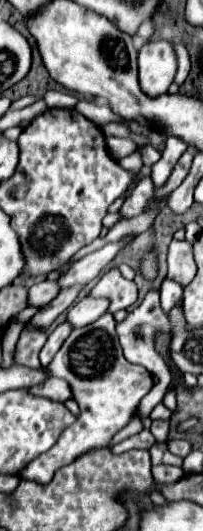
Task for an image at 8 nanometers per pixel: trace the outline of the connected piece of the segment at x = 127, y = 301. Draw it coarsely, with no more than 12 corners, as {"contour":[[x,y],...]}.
{"contour":[[117,268],[101,276],[89,292],[109,300],[109,314],[137,302],[137,284]]}

